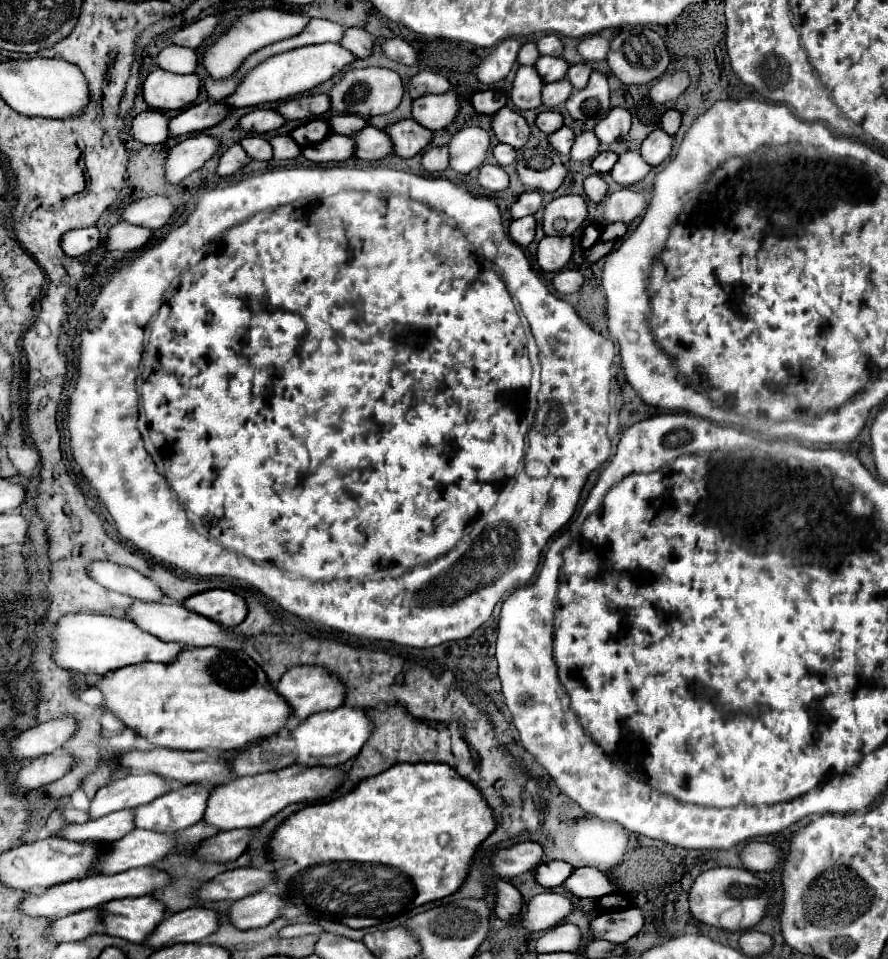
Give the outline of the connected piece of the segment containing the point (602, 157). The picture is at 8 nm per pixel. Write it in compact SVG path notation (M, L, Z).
M612 151L598 153L598 155L592 159L592 169L594 169L596 173L608 173L608 171L614 167L616 159L618 159L618 155L612 153Z

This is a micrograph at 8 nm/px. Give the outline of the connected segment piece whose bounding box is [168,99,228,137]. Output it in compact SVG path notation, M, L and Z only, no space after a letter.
M204 101L200 105L188 107L168 123L168 135L178 137L184 133L194 133L194 131L204 131L208 127L214 127L228 115L228 107L222 101Z

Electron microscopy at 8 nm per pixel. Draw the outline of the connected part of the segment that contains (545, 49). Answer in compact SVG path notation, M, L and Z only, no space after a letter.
M544 35L536 41L540 55L552 55L552 57L562 57L562 41L556 35Z

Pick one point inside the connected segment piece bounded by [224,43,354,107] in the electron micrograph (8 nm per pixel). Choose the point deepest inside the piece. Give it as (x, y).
(285, 75)

